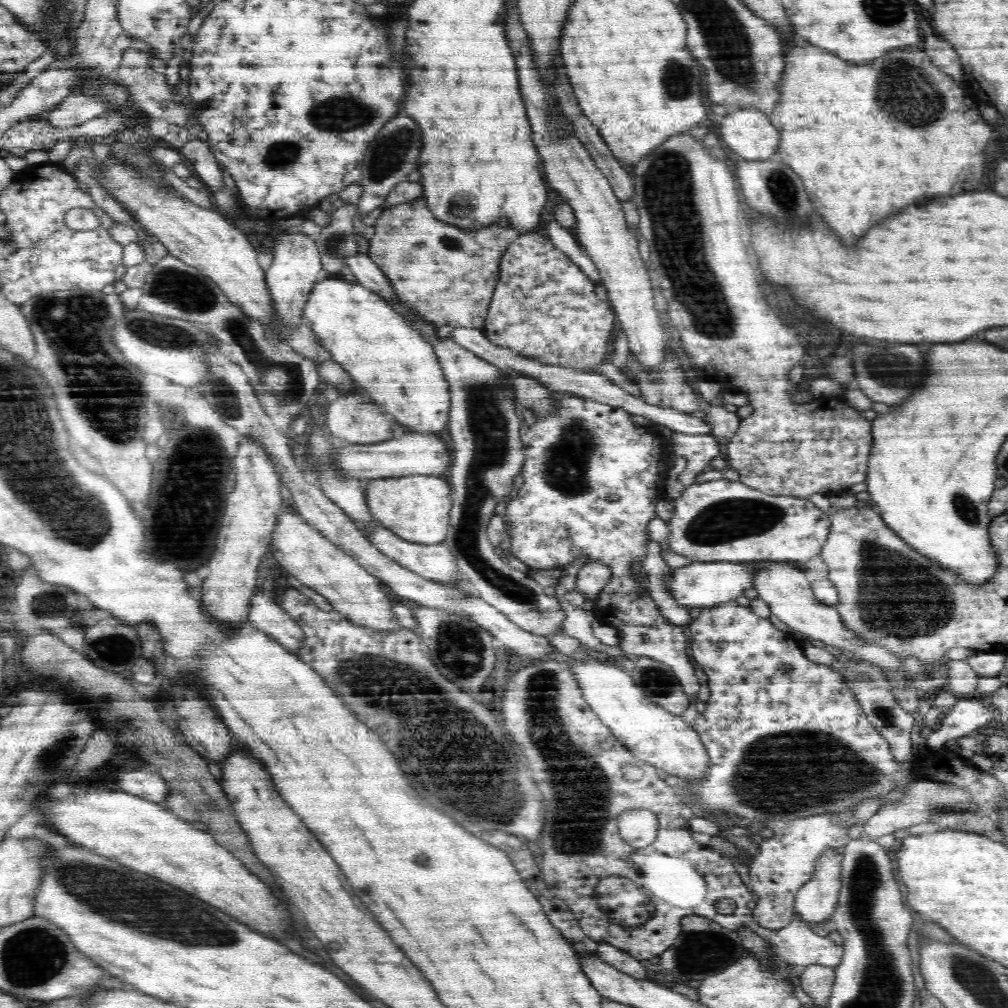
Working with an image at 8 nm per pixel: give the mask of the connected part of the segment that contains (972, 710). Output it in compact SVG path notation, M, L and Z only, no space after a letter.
M959 696L948 705L940 728L925 738L931 753L938 753L950 740L968 736L970 732L990 726L998 719L994 716L993 707L985 706L977 697Z

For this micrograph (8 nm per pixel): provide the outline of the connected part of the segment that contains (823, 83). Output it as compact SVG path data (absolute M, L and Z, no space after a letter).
M816 46L794 48L785 54L783 72L779 80L782 94L768 116L780 135L777 154L798 172L810 192L810 202L838 228L836 236L844 246L856 246L866 236L864 232L892 216L894 208L926 192L972 192L984 184L980 170L986 156L980 154L992 130L980 120L966 92L940 72L924 50L916 46L894 50L868 66L852 66Z

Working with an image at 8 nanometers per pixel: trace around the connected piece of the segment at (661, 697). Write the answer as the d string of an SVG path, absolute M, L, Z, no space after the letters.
M638 656L630 676L650 703L678 716L690 706L690 700L672 667L648 656Z

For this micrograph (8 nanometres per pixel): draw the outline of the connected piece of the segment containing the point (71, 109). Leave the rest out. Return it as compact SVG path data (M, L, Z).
M69 94L45 117L54 128L62 129L100 118L102 113L101 106L94 99L80 94Z

